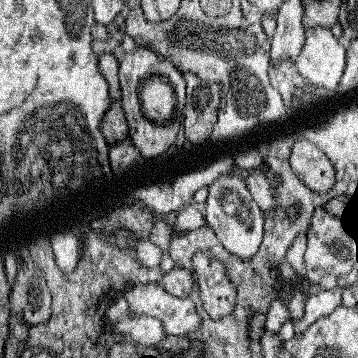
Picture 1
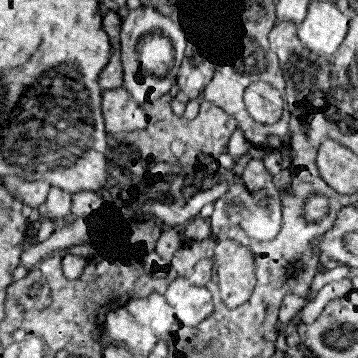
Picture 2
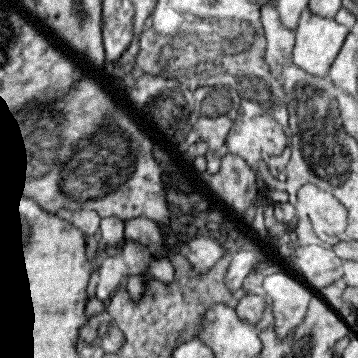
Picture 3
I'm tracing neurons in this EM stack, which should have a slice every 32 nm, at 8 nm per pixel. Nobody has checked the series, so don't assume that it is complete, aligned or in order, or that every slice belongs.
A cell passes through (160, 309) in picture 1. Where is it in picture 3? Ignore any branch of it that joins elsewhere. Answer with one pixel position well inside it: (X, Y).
(235, 343)

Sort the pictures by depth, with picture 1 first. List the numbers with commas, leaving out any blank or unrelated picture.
1, 2, 3

